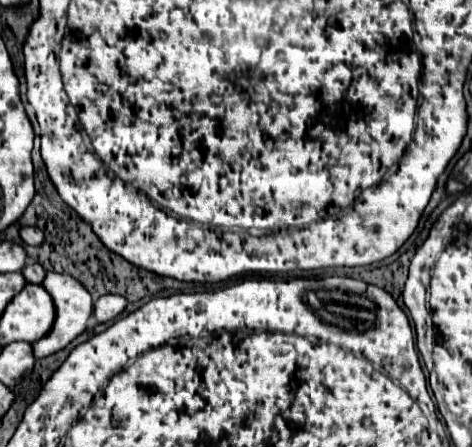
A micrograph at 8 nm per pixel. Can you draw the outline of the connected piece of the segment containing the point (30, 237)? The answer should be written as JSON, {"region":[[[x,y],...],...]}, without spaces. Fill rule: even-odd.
{"region":[[[22,227],[22,229],[20,229],[20,237],[22,237],[24,243],[28,243],[28,245],[40,245],[40,243],[44,241],[44,233],[42,233],[42,229],[38,229],[38,227]]]}

